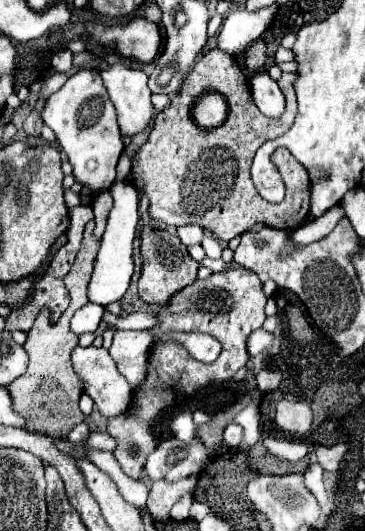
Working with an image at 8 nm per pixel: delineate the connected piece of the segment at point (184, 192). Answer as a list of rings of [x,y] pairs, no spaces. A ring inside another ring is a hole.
[[[214,48],[202,60],[198,60],[198,64],[184,78],[178,94],[170,100],[170,104],[162,112],[158,112],[154,116],[150,136],[134,156],[132,180],[150,198],[148,216],[152,220],[158,220],[164,226],[198,224],[202,228],[208,228],[218,240],[226,240],[226,242],[232,240],[234,236],[244,234],[254,222],[260,222],[260,224],[266,224],[266,226],[278,228],[278,230],[290,230],[290,228],[296,228],[298,224],[302,224],[304,218],[308,216],[308,206],[310,206],[310,198],[306,194],[296,194],[296,204],[268,204],[258,194],[258,190],[254,188],[254,182],[250,178],[250,166],[252,166],[252,158],[254,158],[256,150],[266,140],[278,138],[280,134],[284,134],[294,122],[294,116],[296,116],[294,78],[296,78],[294,74],[284,72],[284,78],[277,81],[282,93],[286,94],[286,112],[278,120],[274,120],[274,118],[264,116],[256,108],[256,104],[252,102],[246,76],[242,74],[242,68],[236,62],[236,58],[228,58],[228,54]],[[210,90],[220,92],[220,94],[226,96],[226,100],[228,100],[228,118],[218,128],[194,130],[192,114],[190,114],[194,98],[198,98],[200,94],[210,92]]]

